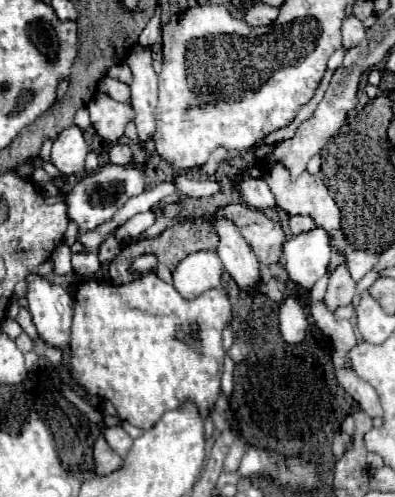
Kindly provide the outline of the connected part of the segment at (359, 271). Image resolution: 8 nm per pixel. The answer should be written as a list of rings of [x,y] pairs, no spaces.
[[[349,251],[347,253],[347,269],[351,273],[351,277],[355,281],[359,281],[367,271],[373,269],[373,265],[377,263],[377,255],[375,251]]]

